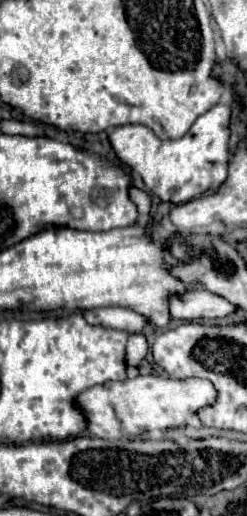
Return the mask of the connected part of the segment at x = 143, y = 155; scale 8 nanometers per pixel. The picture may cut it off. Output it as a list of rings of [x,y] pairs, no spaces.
[[[218,103],[210,112],[202,114],[192,128],[178,140],[160,140],[152,130],[142,124],[116,126],[110,132],[110,144],[126,166],[138,172],[146,188],[158,196],[162,202],[184,204],[206,192],[216,192],[226,180],[228,172],[228,140],[231,107]]]

